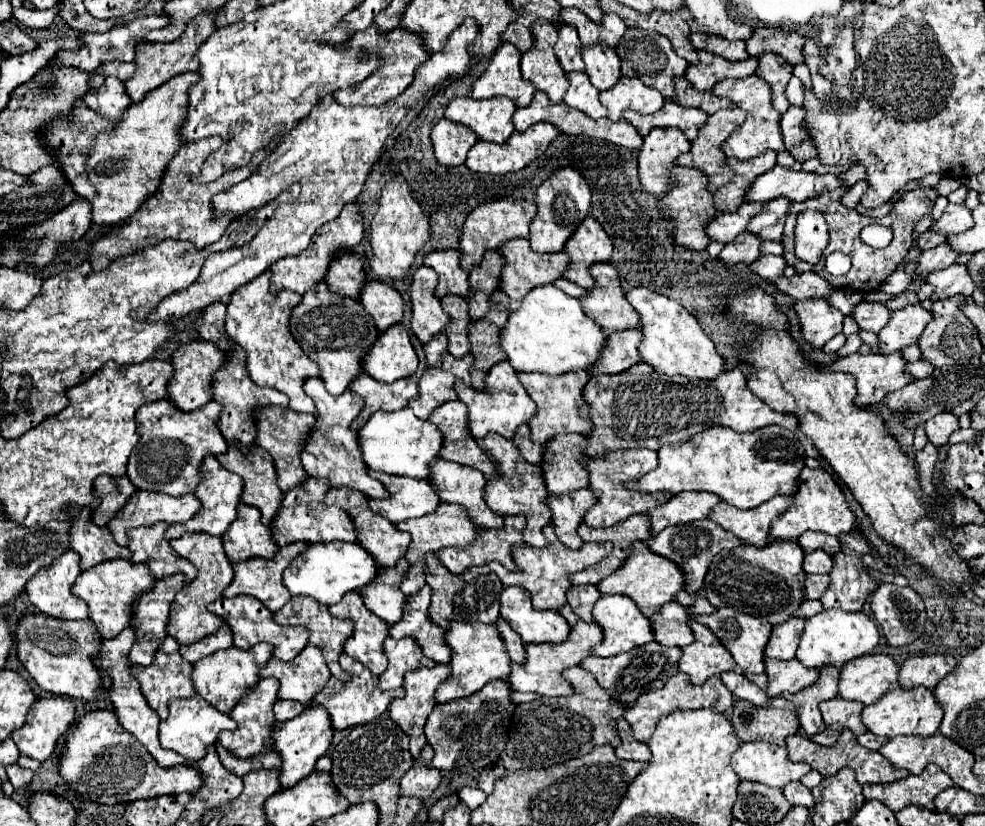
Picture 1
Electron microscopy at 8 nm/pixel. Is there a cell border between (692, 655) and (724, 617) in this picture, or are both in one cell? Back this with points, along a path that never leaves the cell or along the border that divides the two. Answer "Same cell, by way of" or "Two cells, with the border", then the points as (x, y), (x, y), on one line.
Two cells, with the border (694, 619), (699, 624), (707, 626), (713, 632), (714, 637), (717, 637), (718, 641), (731, 653), (739, 670)

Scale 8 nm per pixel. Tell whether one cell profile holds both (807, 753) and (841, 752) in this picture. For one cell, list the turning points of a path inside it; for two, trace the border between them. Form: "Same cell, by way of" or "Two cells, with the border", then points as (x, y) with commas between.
Same cell, by way of (807, 754)

